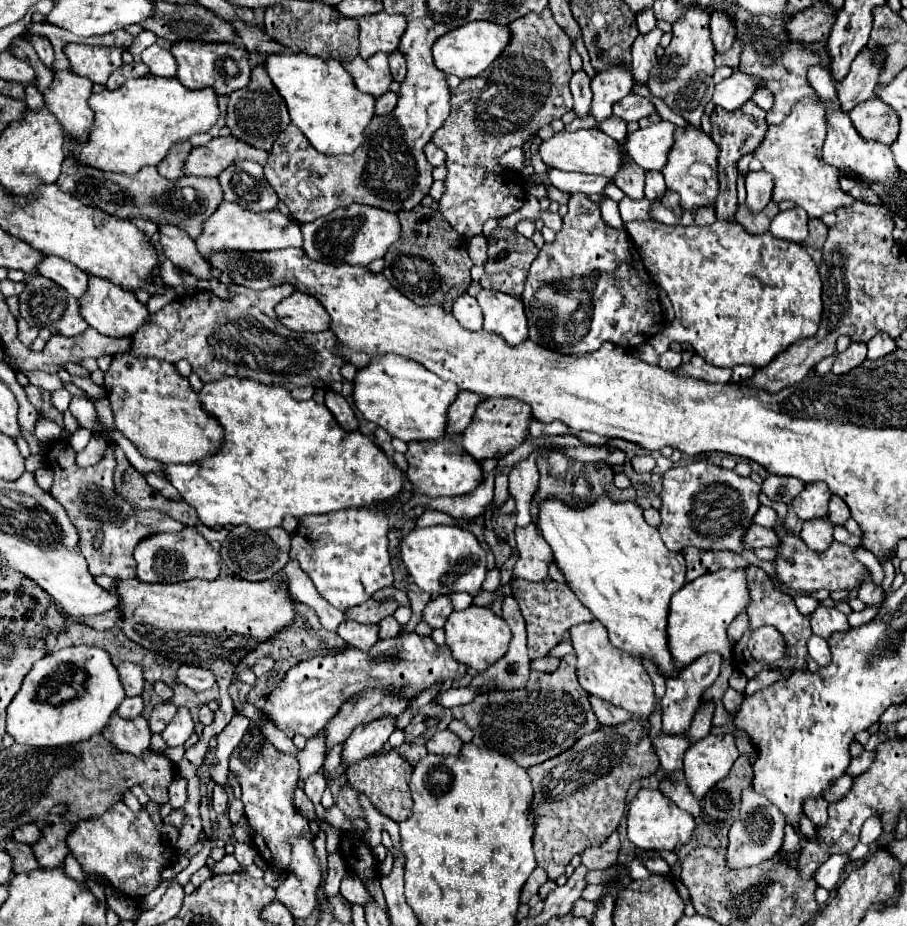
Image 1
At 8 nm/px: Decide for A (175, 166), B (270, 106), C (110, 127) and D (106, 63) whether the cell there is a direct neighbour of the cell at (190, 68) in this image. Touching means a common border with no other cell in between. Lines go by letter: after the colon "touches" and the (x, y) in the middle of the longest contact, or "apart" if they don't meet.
A: apart
B: touches (245, 85)
C: touches (198, 88)
D: apart

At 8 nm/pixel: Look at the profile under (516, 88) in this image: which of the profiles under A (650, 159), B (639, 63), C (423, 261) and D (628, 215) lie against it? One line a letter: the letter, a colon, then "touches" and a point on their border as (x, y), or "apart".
A: apart
B: apart
C: touches (451, 226)
D: apart

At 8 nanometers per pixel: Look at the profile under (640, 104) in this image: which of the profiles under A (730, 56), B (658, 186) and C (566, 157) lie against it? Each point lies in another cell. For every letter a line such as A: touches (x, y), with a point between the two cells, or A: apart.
A: apart
B: apart
C: apart

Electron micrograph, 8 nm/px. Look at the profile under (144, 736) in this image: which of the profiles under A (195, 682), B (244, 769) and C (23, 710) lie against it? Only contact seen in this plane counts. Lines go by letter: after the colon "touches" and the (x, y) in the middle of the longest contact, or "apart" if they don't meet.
A: apart
B: apart
C: touches (110, 719)

